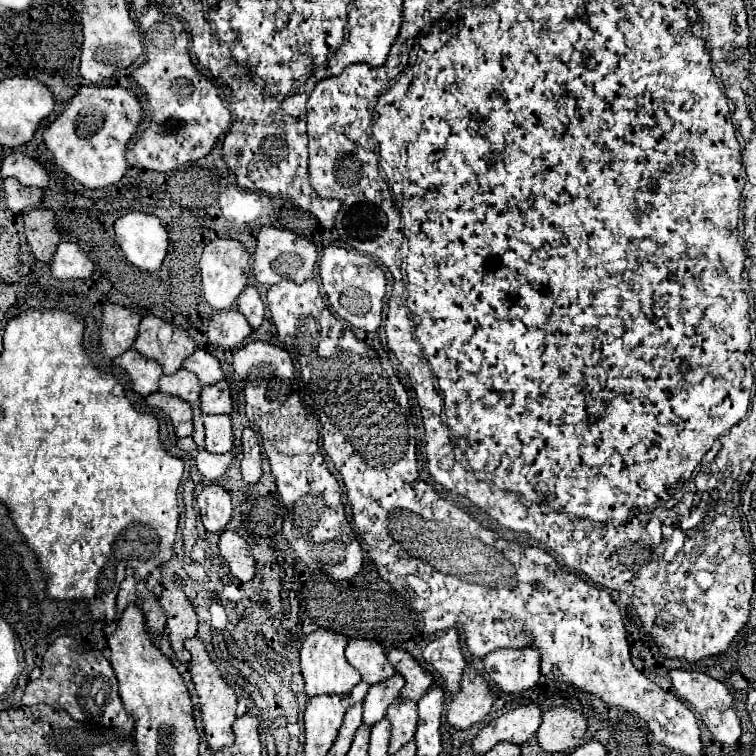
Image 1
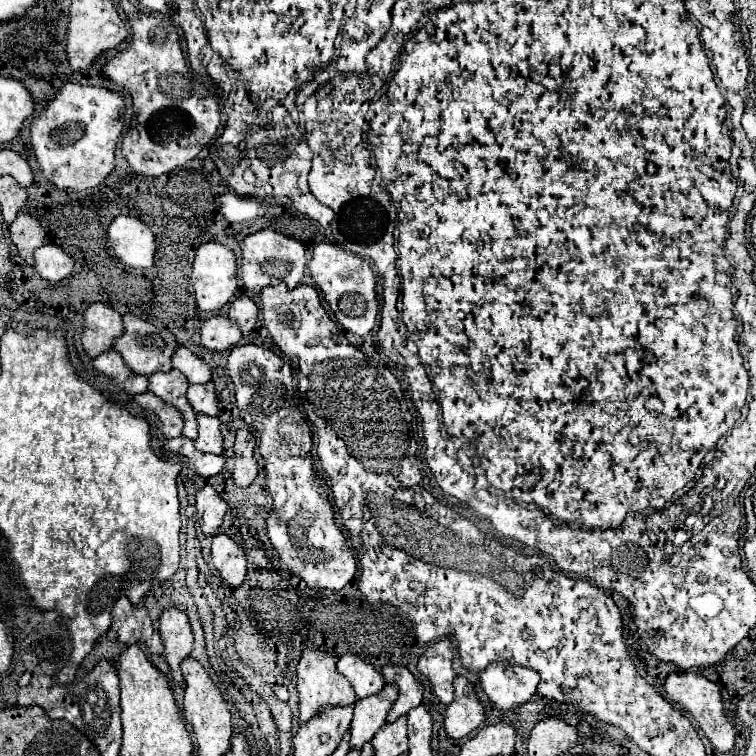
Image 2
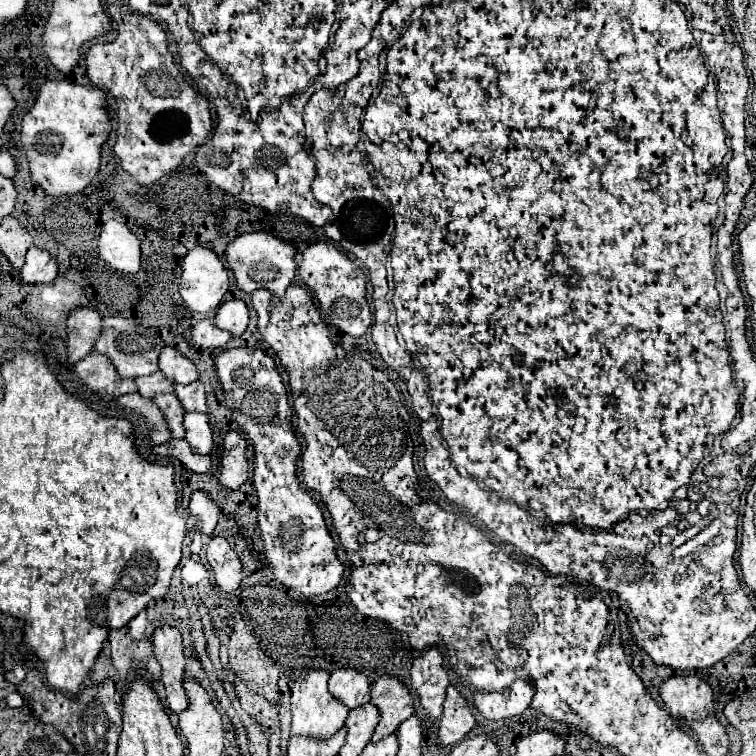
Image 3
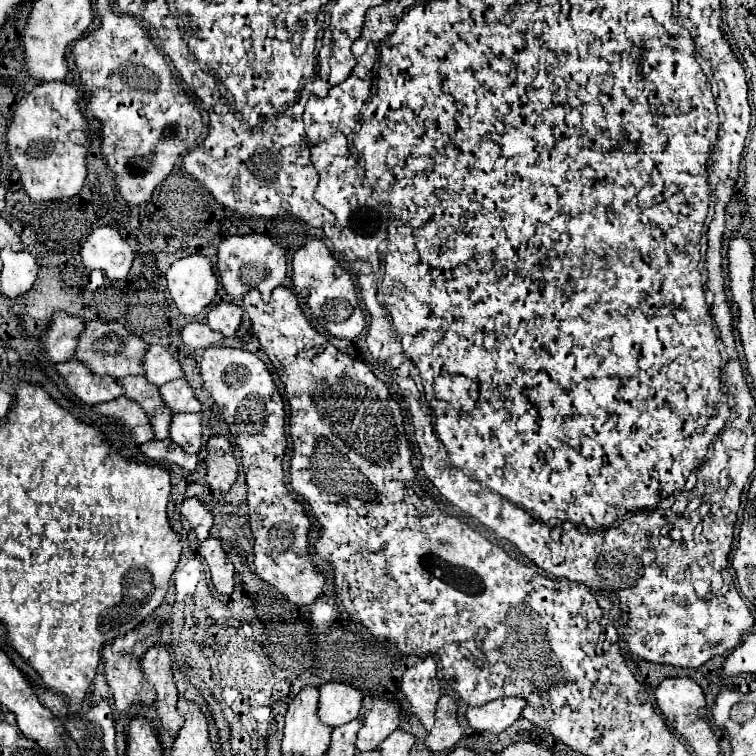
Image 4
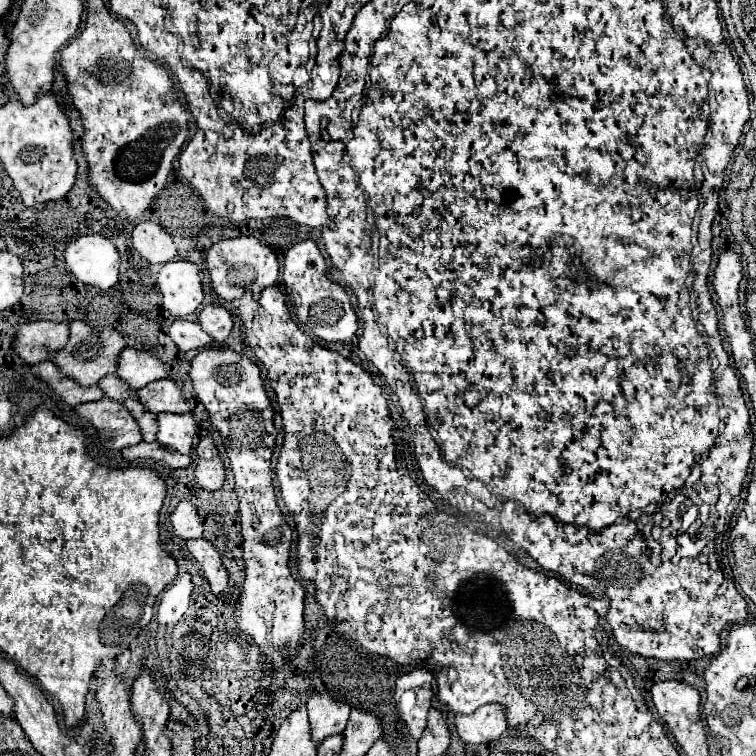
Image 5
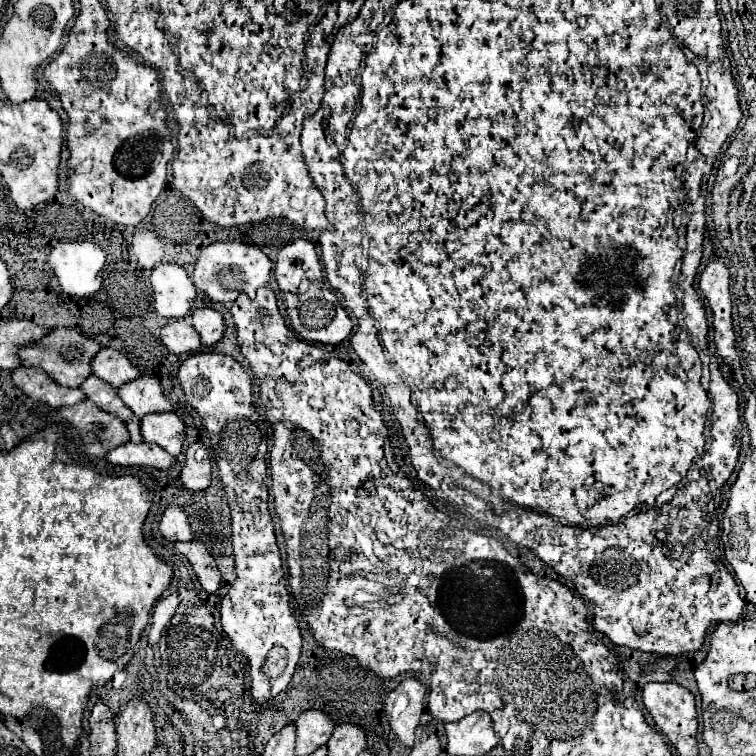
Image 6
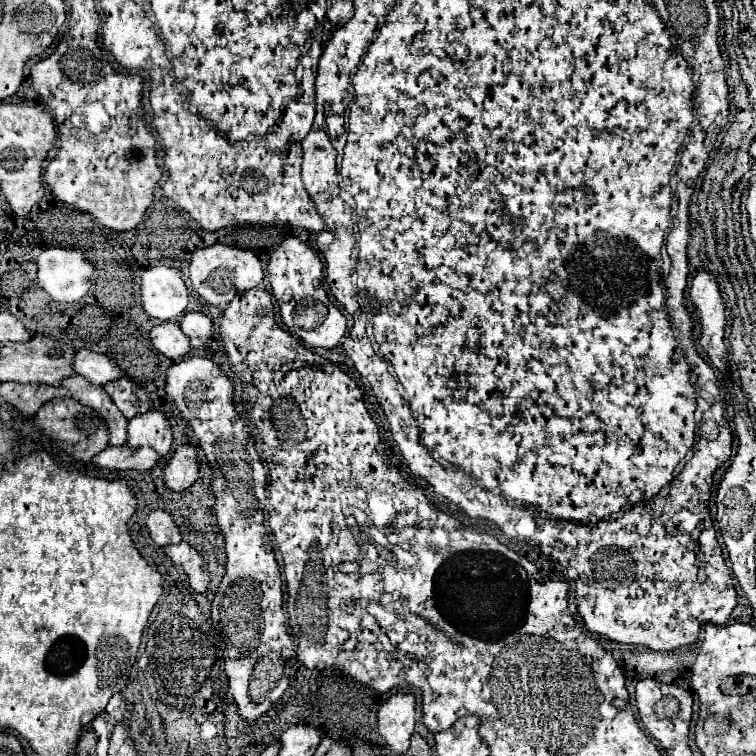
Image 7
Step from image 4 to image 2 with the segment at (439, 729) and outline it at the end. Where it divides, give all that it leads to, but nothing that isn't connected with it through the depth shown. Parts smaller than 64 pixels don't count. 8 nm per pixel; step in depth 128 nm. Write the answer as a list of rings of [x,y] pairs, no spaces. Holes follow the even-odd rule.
[[[456,676],[454,690],[454,702],[448,706],[444,716],[444,730],[450,738],[464,738],[480,728],[486,714],[474,686],[468,682],[466,676]]]

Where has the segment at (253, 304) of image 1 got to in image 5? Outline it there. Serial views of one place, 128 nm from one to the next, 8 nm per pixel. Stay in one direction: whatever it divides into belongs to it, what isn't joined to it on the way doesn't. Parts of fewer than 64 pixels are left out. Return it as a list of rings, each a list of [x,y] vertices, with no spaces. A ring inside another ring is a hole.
[[[216,304],[206,306],[200,312],[198,322],[200,322],[202,330],[208,332],[216,342],[226,340],[226,336],[232,332],[232,326],[234,326],[232,312],[226,310],[226,308],[222,308],[222,306],[216,306]]]

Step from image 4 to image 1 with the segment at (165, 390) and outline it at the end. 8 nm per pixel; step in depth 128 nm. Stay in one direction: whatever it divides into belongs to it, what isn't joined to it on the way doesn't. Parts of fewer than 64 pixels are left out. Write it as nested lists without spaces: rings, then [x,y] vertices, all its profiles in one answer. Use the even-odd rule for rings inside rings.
[[[226,380],[204,386],[200,400],[202,400],[200,406],[202,406],[204,414],[230,414],[232,412],[230,384]]]

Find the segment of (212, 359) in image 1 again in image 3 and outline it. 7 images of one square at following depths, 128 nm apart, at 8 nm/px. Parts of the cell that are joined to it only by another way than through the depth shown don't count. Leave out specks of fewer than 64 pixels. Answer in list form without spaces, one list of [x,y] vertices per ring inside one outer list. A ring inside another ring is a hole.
[[[166,346],[160,354],[160,370],[178,384],[190,384],[198,380],[198,370],[192,360],[182,356],[174,346]]]

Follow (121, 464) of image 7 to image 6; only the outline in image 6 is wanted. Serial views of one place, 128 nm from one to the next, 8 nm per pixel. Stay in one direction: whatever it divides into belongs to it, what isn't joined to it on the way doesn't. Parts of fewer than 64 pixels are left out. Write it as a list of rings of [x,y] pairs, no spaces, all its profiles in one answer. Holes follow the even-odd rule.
[[[126,442],[126,444],[118,446],[118,448],[114,448],[106,458],[112,464],[154,466],[154,468],[162,468],[162,470],[168,470],[170,466],[174,466],[178,462],[178,458],[164,452],[160,446],[148,444],[148,442],[140,442],[140,444]]]

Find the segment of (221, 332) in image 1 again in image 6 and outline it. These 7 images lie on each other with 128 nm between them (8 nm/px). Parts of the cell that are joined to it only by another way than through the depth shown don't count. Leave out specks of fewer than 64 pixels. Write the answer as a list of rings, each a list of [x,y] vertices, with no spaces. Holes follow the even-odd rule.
[[[188,318],[174,320],[162,328],[162,342],[168,346],[174,354],[188,354],[196,352],[200,342],[200,334],[192,328],[192,322]]]

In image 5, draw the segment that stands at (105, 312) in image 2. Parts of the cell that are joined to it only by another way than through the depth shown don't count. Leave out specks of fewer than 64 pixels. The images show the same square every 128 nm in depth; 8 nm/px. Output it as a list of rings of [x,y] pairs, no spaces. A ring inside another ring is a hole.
[[[32,322],[22,324],[16,340],[14,352],[28,364],[38,364],[42,360],[52,360],[52,354],[68,342],[68,324],[64,322]]]

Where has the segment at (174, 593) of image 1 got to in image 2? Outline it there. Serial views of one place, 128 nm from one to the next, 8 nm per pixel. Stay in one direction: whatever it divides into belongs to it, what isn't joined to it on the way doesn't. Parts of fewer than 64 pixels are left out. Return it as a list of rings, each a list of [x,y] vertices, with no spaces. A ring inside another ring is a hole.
[[[176,606],[166,608],[160,616],[160,634],[166,648],[164,656],[166,656],[166,662],[170,664],[172,676],[178,684],[182,684],[180,662],[192,652],[192,644],[194,644],[188,616]]]

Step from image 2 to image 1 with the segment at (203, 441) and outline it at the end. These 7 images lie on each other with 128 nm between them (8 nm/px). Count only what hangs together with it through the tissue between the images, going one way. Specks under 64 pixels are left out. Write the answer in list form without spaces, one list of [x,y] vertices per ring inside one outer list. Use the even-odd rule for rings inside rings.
[[[216,414],[216,416],[202,416],[202,420],[206,426],[206,450],[214,454],[230,452],[234,446],[230,416]]]

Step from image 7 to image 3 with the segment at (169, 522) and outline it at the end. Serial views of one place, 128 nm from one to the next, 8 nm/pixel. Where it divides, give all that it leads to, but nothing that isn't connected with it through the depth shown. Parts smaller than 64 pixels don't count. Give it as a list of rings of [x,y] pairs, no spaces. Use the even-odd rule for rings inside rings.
[[[194,492],[192,500],[190,500],[190,512],[198,518],[200,522],[200,530],[204,534],[212,534],[216,524],[218,524],[218,516],[220,516],[220,508],[214,504],[214,500],[208,498],[206,492]]]

